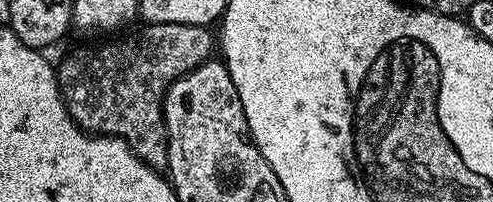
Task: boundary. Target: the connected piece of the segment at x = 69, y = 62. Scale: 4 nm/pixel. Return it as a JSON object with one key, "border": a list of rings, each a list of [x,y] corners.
{"border":[[[146,24],[141,27],[135,34],[127,36],[123,42],[106,42],[103,46],[94,46],[91,50],[78,50],[75,54],[70,54],[62,62],[62,67],[57,67],[58,88],[62,92],[62,98],[66,102],[66,111],[74,118],[74,123],[86,131],[91,136],[109,136],[124,140],[130,146],[130,151],[138,157],[141,162],[154,167],[155,170],[162,172],[166,170],[166,125],[162,119],[162,99],[166,97],[166,90],[178,78],[184,77],[189,70],[195,70],[200,63],[207,61],[210,54],[215,53],[216,38],[213,33],[205,26],[189,26],[188,24]]]}

